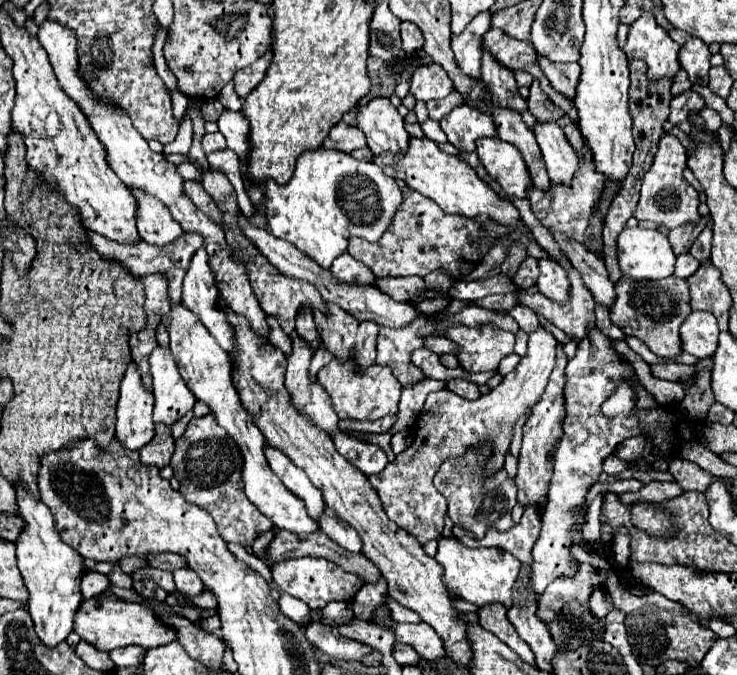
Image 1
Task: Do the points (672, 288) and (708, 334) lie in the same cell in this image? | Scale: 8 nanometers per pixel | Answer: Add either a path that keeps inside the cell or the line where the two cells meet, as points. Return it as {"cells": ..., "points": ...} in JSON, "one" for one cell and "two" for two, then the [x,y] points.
{"cells":"two","points":[[683,351],[681,327],[682,324],[685,323],[685,321],[692,315],[693,310]]}

